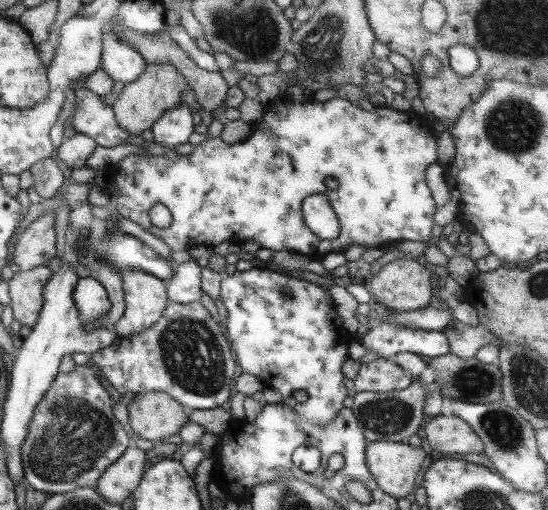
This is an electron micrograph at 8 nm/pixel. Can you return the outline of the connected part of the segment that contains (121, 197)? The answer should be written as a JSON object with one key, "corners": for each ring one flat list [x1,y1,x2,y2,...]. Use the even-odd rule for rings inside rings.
{"corners":[[286,96,284,102,278,102,276,110,268,110,263,113,260,130,254,128,252,136,242,143,226,143,219,137,204,140,204,142,194,145,192,152,188,155,178,155,177,159,173,161,164,155,148,155,147,157,129,154,126,155,120,162,114,163,107,169,108,178,116,184,116,190,110,191,109,206,113,210,117,210,123,218,130,219,132,222,139,224,144,230,150,232,154,236,161,238,171,248,172,252,190,250,192,246,198,244,210,245,211,248,222,242,234,240,235,242,243,242,244,244,252,243,256,247,268,248,268,250,290,250,302,255,307,255,316,261,320,261,325,254,329,252,343,253,349,246,358,245,364,248,372,248,378,246,387,247,388,245,405,241,414,240,414,242,427,242,432,237,432,226,434,226,434,214,436,214,437,206,434,197,432,196,430,187,427,185,425,172,429,164,436,163,437,155,437,134,433,126,427,122,425,116,416,112,397,111,392,109,389,105,377,107,375,111,365,111,361,109,357,103,350,102,346,97,336,96,334,100,327,100,322,104,310,104,310,101,302,101,302,104,290,104,290,128,288,128,288,101,289,96],[324,176,336,176,340,184,340,188,336,192,328,192,326,184,324,184],[314,192,322,192,333,206,334,212,340,224,339,236,333,241,325,241,316,234,310,231,309,226,305,223,302,205,304,198,314,194],[162,202,167,206,172,215,172,222,168,228,159,228,150,222,150,208]]}

